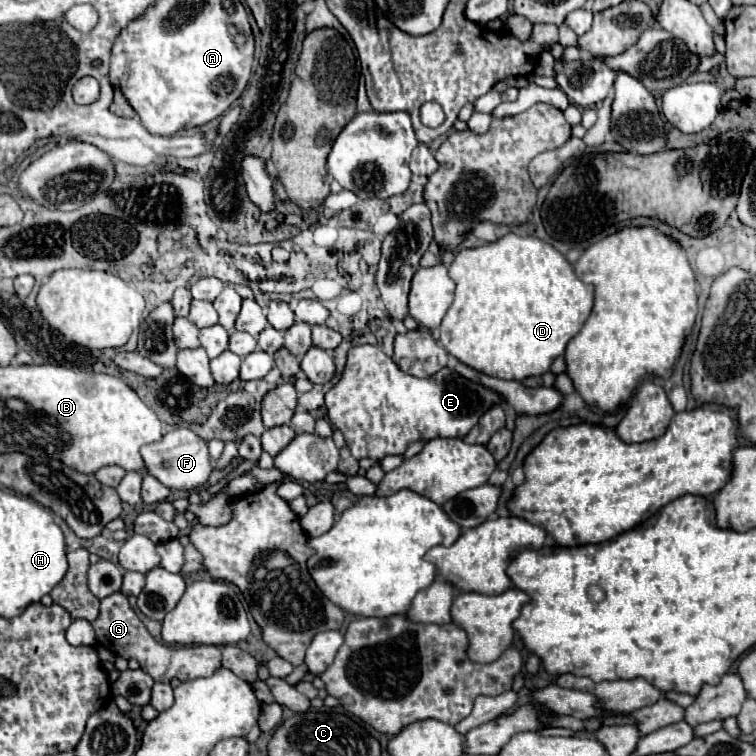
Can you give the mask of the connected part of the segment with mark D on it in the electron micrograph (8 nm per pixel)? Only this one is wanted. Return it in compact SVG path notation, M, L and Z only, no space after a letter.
M505 234L497 242L461 250L449 266L457 284L455 300L439 326L443 348L463 364L501 380L525 380L549 372L553 360L565 352L567 342L581 330L593 308L593 286L581 282L567 258L535 236Z

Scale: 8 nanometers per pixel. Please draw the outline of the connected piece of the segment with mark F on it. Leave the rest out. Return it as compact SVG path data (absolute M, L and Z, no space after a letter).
M189 428L171 430L159 442L143 446L141 456L145 460L147 472L151 476L155 476L159 482L163 482L167 488L175 488L175 490L193 490L197 486L205 484L213 470L211 458L207 454L207 442L201 440Z

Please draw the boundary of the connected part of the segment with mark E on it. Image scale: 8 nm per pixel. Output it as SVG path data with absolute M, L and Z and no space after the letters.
M363 344L353 346L347 352L347 362L339 382L325 394L325 408L331 424L343 432L347 448L357 460L383 460L389 454L403 454L407 446L417 440L465 438L465 434L479 422L479 418L499 400L501 398L493 390L487 390L485 386L463 378L451 368L443 368L429 378L415 378L411 374L405 374L387 354L383 354L383 350L371 344Z

